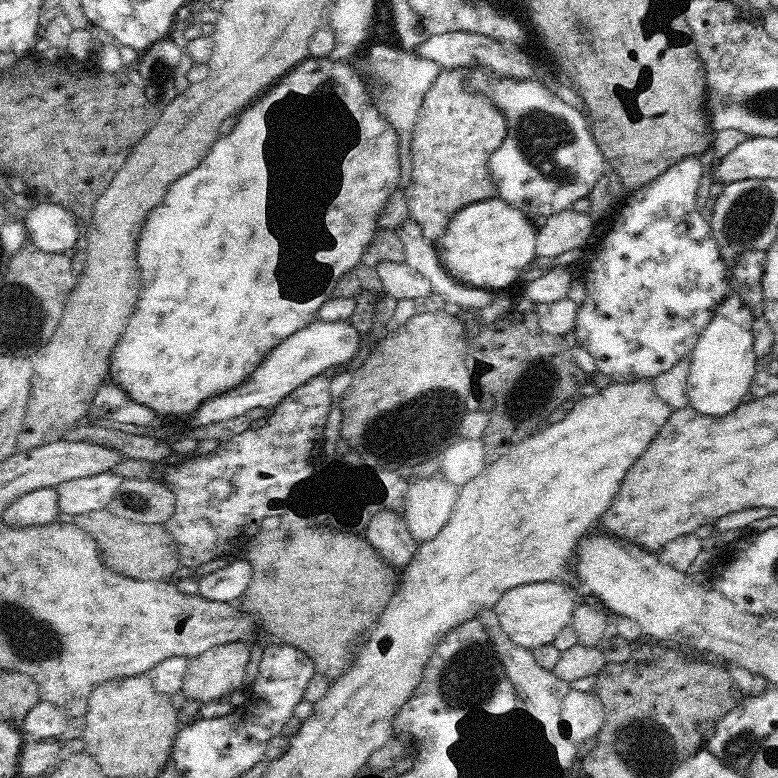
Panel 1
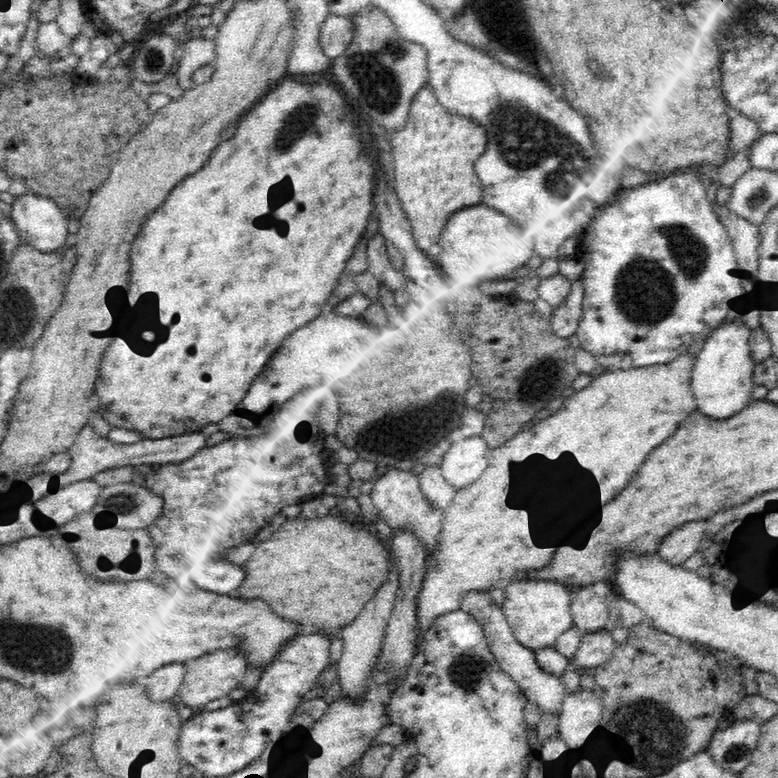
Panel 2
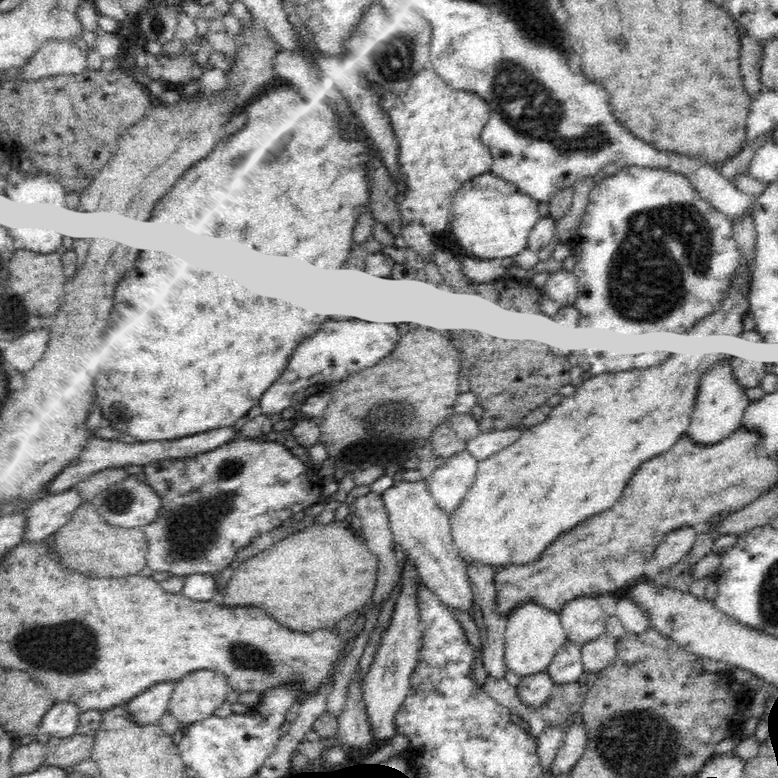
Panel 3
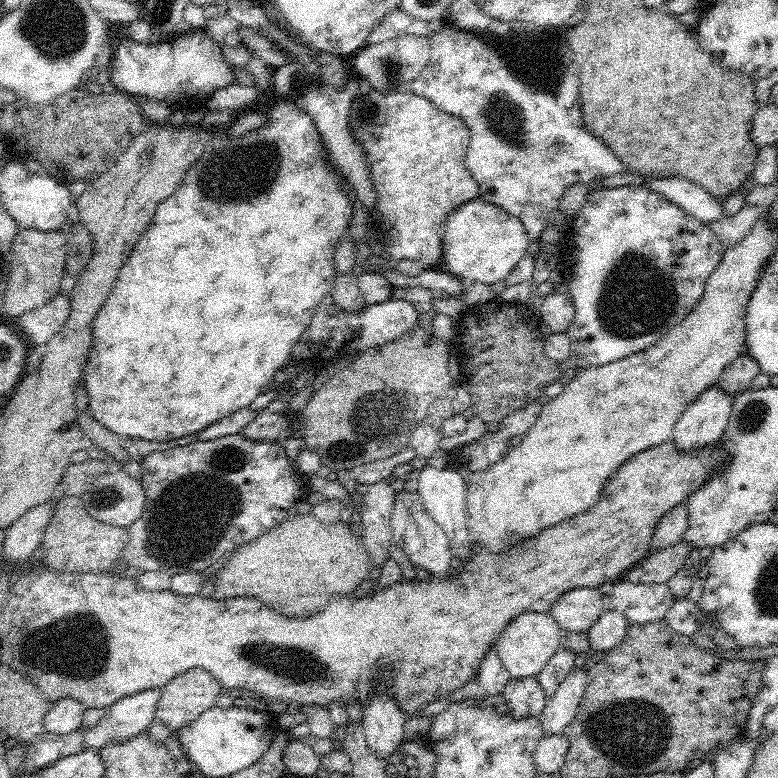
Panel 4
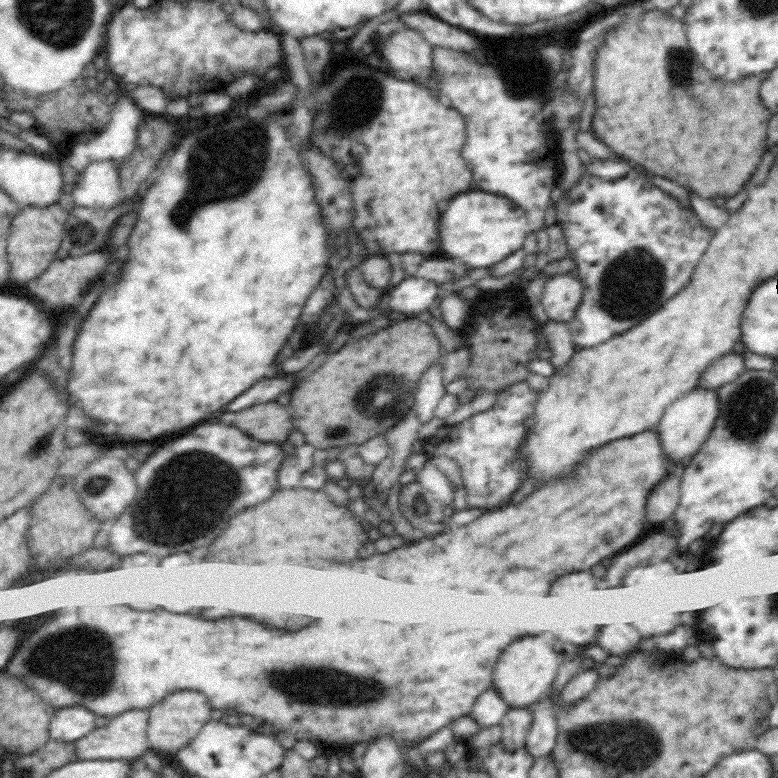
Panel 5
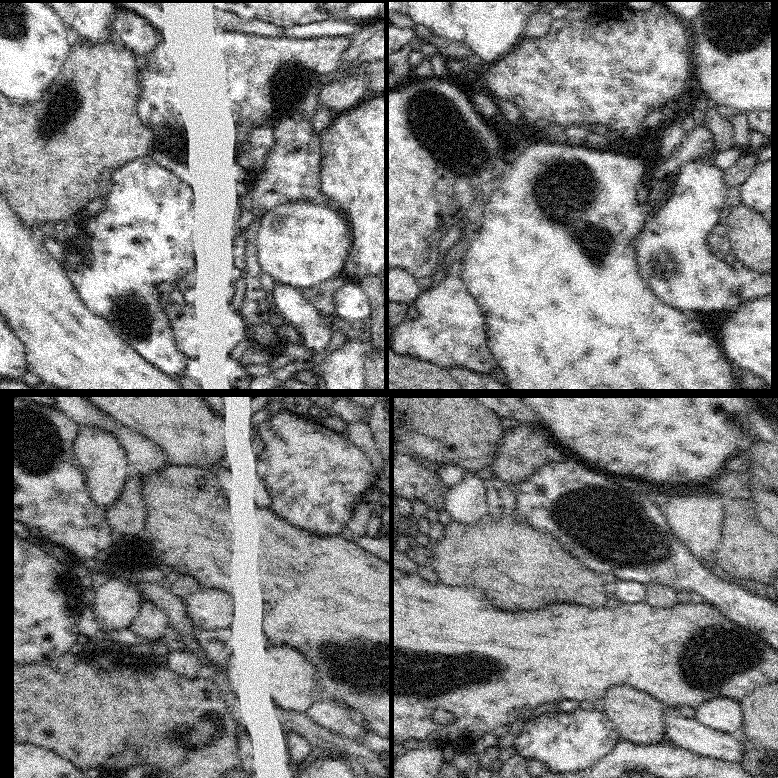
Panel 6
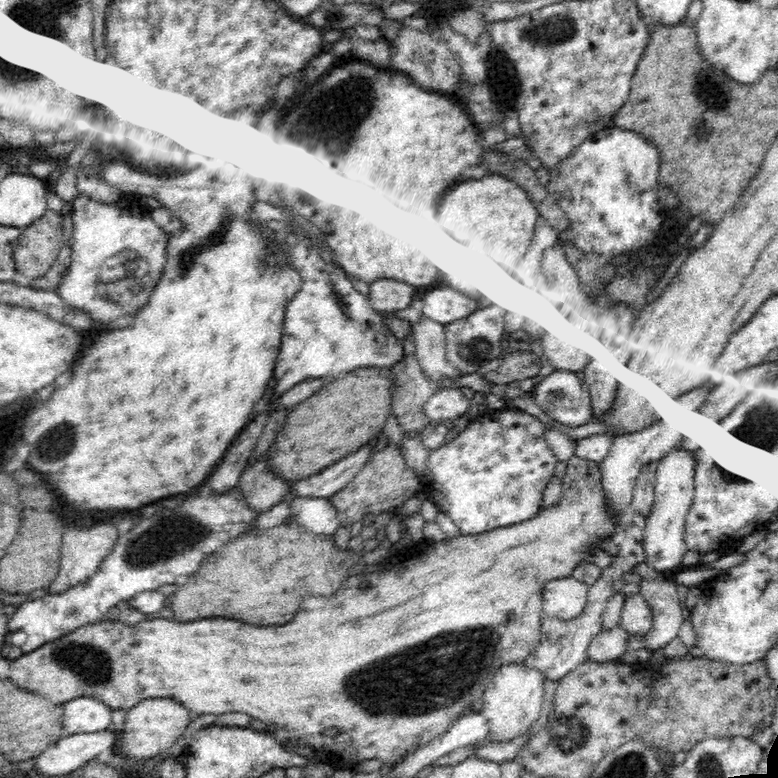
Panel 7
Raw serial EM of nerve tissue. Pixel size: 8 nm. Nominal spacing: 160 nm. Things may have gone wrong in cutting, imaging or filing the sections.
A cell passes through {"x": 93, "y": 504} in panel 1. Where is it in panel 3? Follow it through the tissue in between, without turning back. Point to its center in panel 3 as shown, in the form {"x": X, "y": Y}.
{"x": 52, "y": 513}

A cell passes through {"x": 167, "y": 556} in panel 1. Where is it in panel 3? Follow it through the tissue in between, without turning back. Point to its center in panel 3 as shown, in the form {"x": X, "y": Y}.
{"x": 88, "y": 544}

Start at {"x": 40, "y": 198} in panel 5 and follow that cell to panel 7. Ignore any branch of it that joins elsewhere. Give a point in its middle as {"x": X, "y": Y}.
{"x": 18, "y": 200}

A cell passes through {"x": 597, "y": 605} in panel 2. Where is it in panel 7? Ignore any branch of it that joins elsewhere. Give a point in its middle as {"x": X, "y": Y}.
{"x": 564, "y": 599}

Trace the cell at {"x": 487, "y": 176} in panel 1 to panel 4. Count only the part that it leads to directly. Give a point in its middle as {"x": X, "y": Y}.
{"x": 417, "y": 155}

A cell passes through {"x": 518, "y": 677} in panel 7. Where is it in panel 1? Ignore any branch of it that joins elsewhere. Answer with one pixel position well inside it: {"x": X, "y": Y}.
{"x": 533, "y": 614}

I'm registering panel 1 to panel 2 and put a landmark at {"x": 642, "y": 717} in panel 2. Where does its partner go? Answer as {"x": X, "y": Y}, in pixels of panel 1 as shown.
{"x": 636, "y": 723}

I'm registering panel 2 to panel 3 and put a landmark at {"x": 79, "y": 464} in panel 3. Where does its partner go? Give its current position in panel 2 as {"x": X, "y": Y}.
{"x": 70, "y": 465}

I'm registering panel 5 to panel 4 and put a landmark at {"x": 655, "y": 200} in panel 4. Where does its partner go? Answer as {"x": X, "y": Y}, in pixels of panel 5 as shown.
{"x": 654, "y": 189}

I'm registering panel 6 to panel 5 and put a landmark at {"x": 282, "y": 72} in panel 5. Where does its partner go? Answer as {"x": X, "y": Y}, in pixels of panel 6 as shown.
{"x": 502, "y": 95}

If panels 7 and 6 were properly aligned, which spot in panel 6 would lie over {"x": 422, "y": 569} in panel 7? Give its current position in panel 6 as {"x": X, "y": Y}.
{"x": 382, "y": 568}

